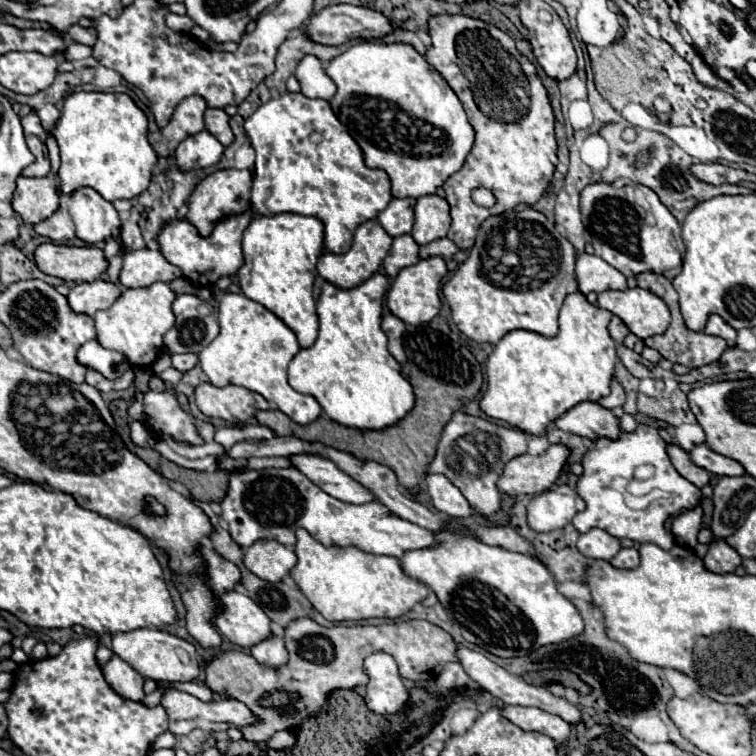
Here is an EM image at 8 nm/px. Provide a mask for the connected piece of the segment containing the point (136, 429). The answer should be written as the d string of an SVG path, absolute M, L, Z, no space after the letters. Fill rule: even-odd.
M131 422L131 440L137 444L137 446L149 446L147 442L149 438L149 430L141 424L141 422Z

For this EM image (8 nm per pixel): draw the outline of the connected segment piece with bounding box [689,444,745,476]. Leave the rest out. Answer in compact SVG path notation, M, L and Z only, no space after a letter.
M697 444L693 450L689 450L689 458L695 466L717 476L743 476L745 474L739 462L713 452L707 444Z

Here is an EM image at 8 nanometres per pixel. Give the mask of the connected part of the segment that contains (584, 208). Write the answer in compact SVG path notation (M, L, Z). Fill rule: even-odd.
M605 182L591 184L581 192L581 212L585 228L591 234L595 254L617 268L621 274L667 274L673 268L679 272L681 254L677 252L673 238L673 232L677 232L679 224L651 188L635 184L617 190Z

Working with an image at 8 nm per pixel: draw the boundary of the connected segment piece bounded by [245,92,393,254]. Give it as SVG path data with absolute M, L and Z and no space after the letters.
M301 92L285 94L281 98L271 100L259 106L245 120L245 134L255 150L251 206L261 216L295 212L319 218L325 226L325 248L335 254L345 254L351 248L353 232L357 230L357 226L377 218L377 214L391 202L393 196L389 176L383 170L371 170L365 166L361 148L345 130L345 126L337 120L327 100L313 100L303 96Z

